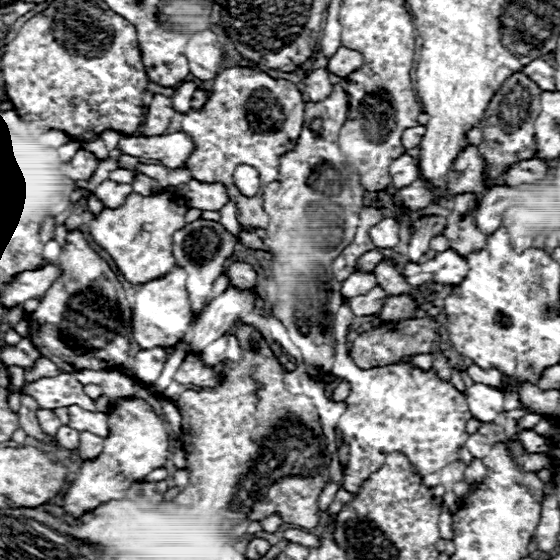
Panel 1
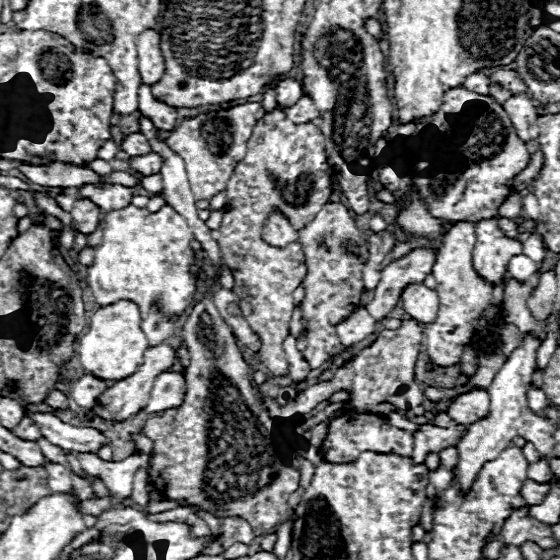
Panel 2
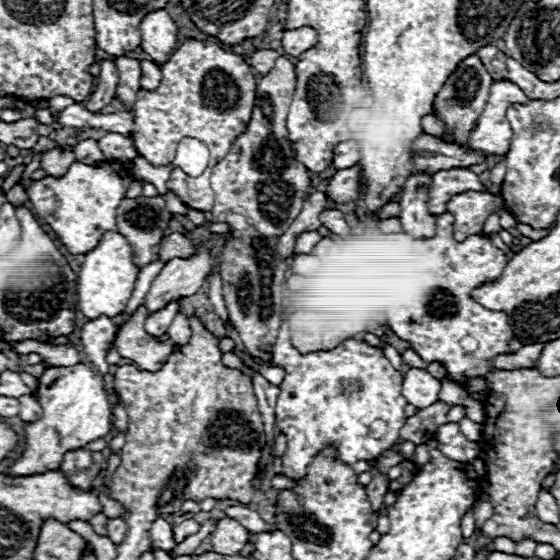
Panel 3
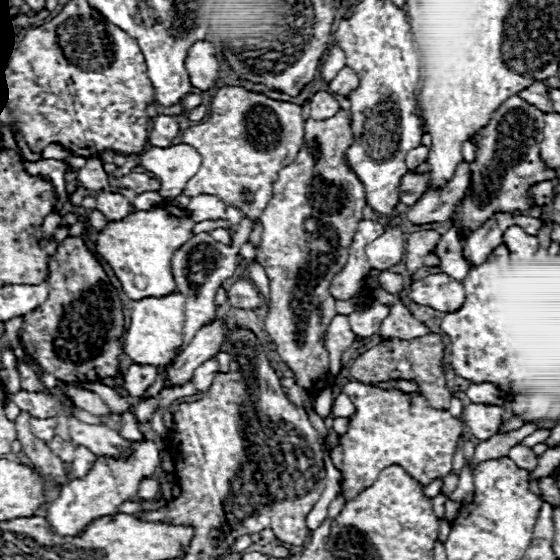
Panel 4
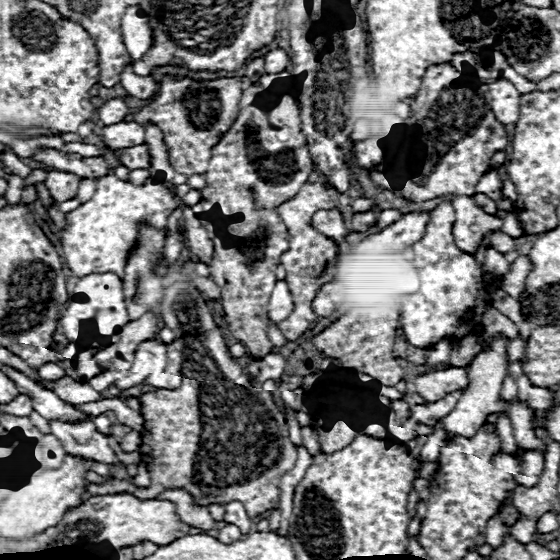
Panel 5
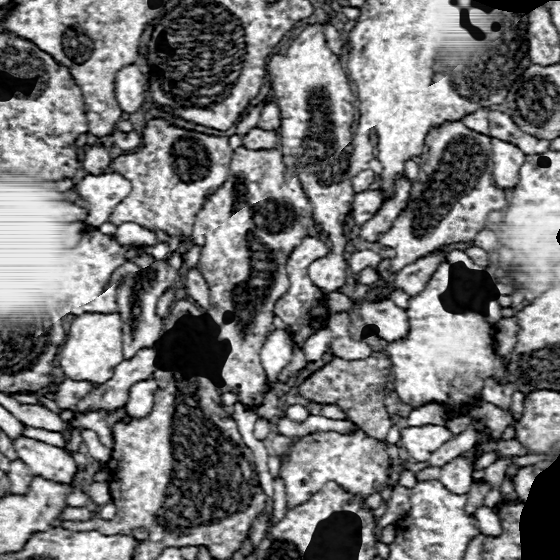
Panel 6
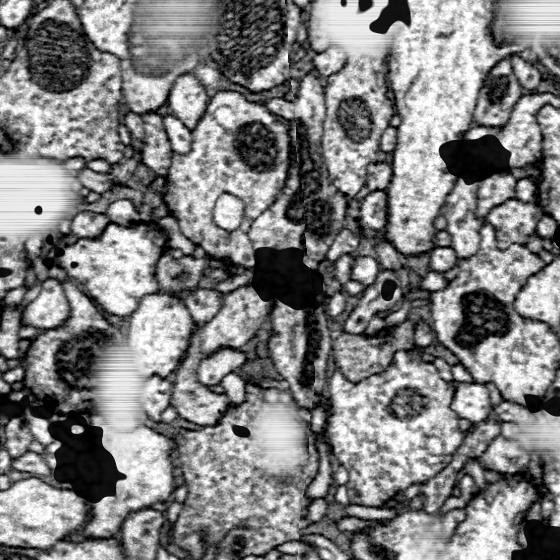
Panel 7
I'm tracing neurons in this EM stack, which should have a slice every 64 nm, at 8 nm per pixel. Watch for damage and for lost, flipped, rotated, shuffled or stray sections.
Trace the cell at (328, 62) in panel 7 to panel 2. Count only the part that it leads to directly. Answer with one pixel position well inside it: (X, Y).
(289, 91)

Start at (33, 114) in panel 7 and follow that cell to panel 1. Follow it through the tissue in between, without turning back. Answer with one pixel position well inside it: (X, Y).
(81, 71)

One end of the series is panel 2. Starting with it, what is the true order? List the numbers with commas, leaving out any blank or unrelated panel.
2, 5, 6, 4, 1, 3, 7

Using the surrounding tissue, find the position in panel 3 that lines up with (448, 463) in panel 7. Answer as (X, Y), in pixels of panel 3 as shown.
(388, 447)

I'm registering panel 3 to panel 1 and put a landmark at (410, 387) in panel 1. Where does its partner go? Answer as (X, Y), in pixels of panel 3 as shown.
(349, 368)

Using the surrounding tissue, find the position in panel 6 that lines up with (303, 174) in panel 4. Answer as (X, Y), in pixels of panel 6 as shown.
(230, 206)

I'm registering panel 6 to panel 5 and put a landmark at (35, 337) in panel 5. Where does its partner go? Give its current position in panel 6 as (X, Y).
(28, 372)

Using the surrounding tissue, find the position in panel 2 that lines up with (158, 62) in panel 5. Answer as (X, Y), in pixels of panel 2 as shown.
(175, 90)

